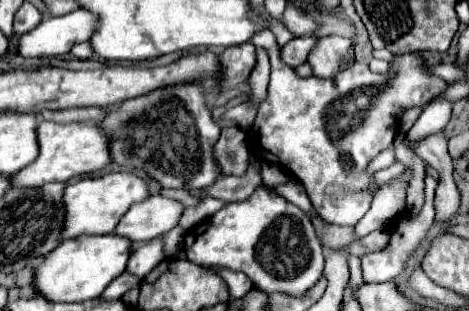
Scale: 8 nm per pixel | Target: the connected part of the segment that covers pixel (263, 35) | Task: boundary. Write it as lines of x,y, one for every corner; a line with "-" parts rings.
262,28
260,32
256,30
250,42
254,42
256,46
262,46
262,48
278,48
276,38
274,38
274,34
272,34
268,28

